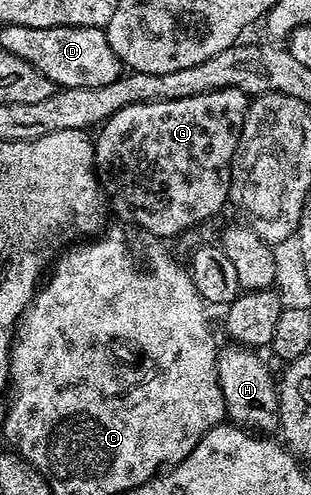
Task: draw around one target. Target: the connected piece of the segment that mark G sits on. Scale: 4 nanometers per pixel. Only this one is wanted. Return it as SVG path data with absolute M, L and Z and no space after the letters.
M214 90L208 94L198 94L189 96L181 100L165 100L164 102L150 102L149 104L133 104L121 108L121 112L114 114L109 121L104 122L98 131L99 139L94 139L95 147L95 173L99 179L99 188L103 191L104 199L109 203L109 210L115 214L120 223L128 224L132 222L135 226L140 226L143 230L148 230L151 234L156 234L159 238L171 238L174 234L183 234L190 226L195 226L198 222L203 222L206 218L211 218L223 205L227 206L230 192L231 161L234 150L237 148L238 138L241 136L242 126L245 124L246 112L248 108L248 95L242 94L240 90Z

